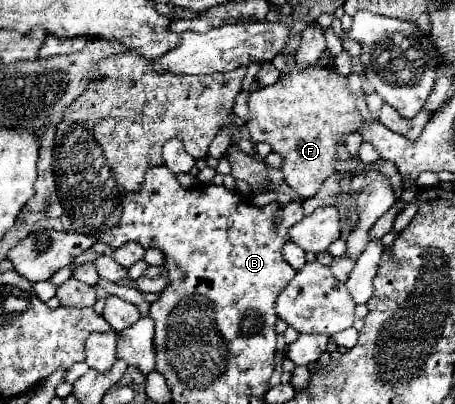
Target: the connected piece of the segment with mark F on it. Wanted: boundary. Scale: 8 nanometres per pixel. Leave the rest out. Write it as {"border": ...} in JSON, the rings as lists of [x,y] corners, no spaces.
{"border":[[[310,64],[306,68],[293,65],[276,83],[271,86],[258,88],[256,92],[250,94],[248,98],[248,120],[246,128],[250,132],[252,142],[266,142],[272,146],[276,154],[282,156],[282,174],[284,182],[298,192],[302,200],[308,200],[316,196],[320,190],[322,182],[334,174],[336,170],[336,160],[338,160],[338,150],[336,146],[346,140],[346,134],[358,132],[364,124],[364,118],[358,112],[356,106],[356,96],[348,88],[348,78],[338,74],[334,66],[326,64]]]}

